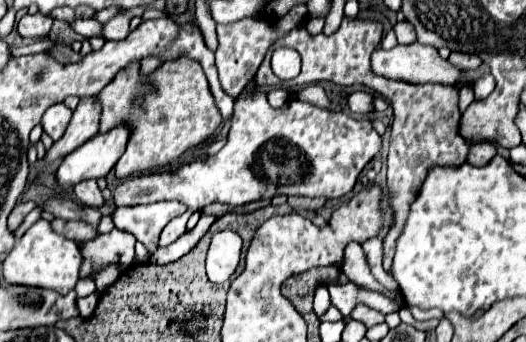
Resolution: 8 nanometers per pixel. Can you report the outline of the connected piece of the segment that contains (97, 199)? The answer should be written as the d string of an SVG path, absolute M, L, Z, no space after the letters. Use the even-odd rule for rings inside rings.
M89 179L89 181L81 181L75 185L75 197L79 199L81 205L89 205L89 207L101 207L105 203L97 181Z

